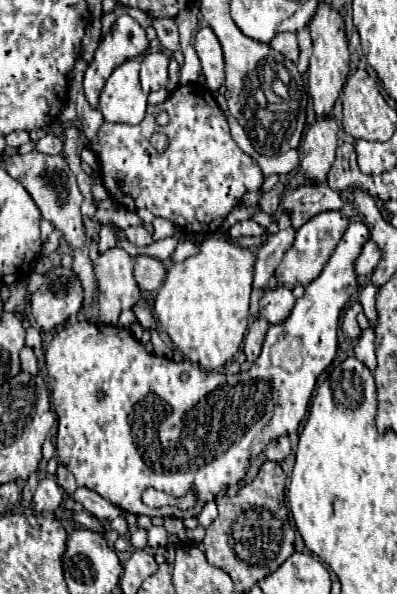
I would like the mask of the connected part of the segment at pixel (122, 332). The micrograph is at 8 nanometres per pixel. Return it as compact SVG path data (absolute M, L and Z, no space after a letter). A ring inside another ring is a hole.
M351 222L347 232L343 234L339 246L331 254L329 262L321 270L321 274L305 286L305 294L295 300L291 314L279 322L271 324L265 336L265 344L257 362L247 370L235 376L227 376L221 372L205 372L197 364L175 362L165 356L149 354L133 334L119 326L109 324L91 324L87 320L79 320L75 324L65 326L49 344L47 350L47 372L49 372L49 388L53 406L59 418L57 442L59 442L59 460L73 472L77 486L85 486L113 506L131 512L153 516L175 516L187 518L197 516L201 506L213 500L221 488L237 484L249 470L251 462L251 446L255 438L269 424L275 406L277 406L277 390L273 384L273 376L287 376L289 372L297 372L297 390L301 394L311 394L317 382L317 376L333 362L337 352L337 326L339 314L349 300L349 290L357 288L357 278L353 272L353 262L359 256L359 248L369 240L369 230L363 222ZM181 372L189 372L189 378L183 382ZM99 392L105 396L99 398ZM155 436L163 450L155 450ZM153 486L155 490L163 490L169 496L181 498L189 490L197 494L195 508L181 510L177 506L149 508L141 502L141 494L145 488Z

